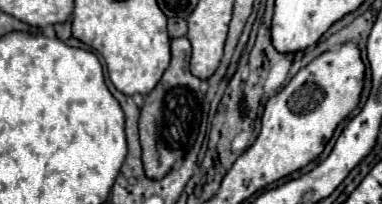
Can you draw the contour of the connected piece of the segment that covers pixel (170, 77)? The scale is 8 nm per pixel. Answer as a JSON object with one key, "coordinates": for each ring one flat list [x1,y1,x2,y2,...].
{"coordinates":[[186,37,172,39,172,61,164,71,162,79,152,93,144,97,144,107,140,111,140,143,142,143,142,163,144,173,150,179,162,179,176,161,194,147,202,123,202,81,188,71,190,59,190,41]]}

